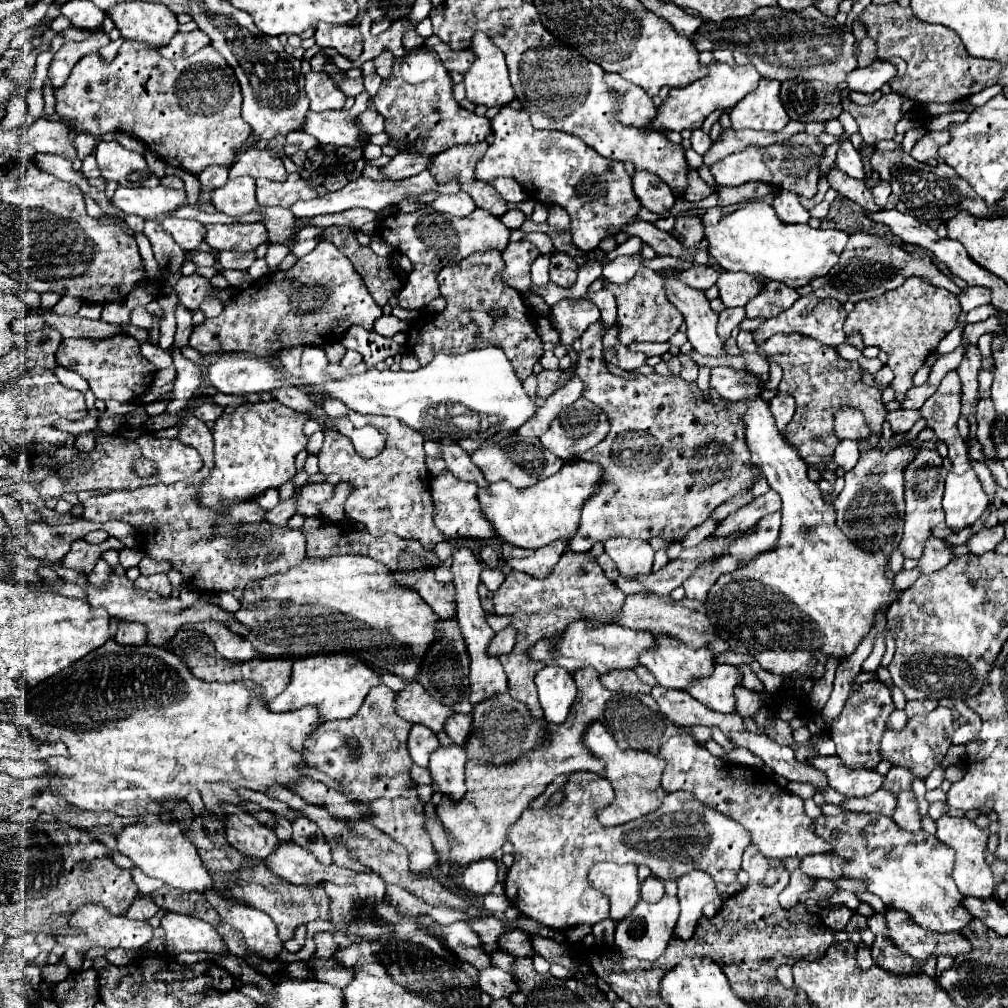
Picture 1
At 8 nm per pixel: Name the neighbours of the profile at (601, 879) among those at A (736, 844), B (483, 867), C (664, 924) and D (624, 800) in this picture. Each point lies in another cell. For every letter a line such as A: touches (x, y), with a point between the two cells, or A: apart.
A: touches (601, 891)
B: apart
C: touches (628, 912)
D: apart

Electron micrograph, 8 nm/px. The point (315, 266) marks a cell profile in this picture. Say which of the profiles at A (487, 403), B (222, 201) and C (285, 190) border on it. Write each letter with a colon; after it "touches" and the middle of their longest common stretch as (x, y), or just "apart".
A: touches (316, 345)
B: apart
C: apart

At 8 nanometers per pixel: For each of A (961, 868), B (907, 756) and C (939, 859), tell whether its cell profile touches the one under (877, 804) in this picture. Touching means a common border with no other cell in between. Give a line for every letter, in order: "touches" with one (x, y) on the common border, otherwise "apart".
A: apart
B: apart
C: touches (868, 811)

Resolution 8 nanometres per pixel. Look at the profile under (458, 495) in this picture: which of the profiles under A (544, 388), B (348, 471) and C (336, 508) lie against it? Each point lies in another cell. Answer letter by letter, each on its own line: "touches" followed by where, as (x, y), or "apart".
A: apart
B: touches (433, 510)
C: apart

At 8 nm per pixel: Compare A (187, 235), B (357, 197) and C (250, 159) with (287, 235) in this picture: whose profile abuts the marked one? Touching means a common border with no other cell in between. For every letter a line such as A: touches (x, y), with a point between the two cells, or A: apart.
A: apart
B: touches (292, 213)
C: apart

